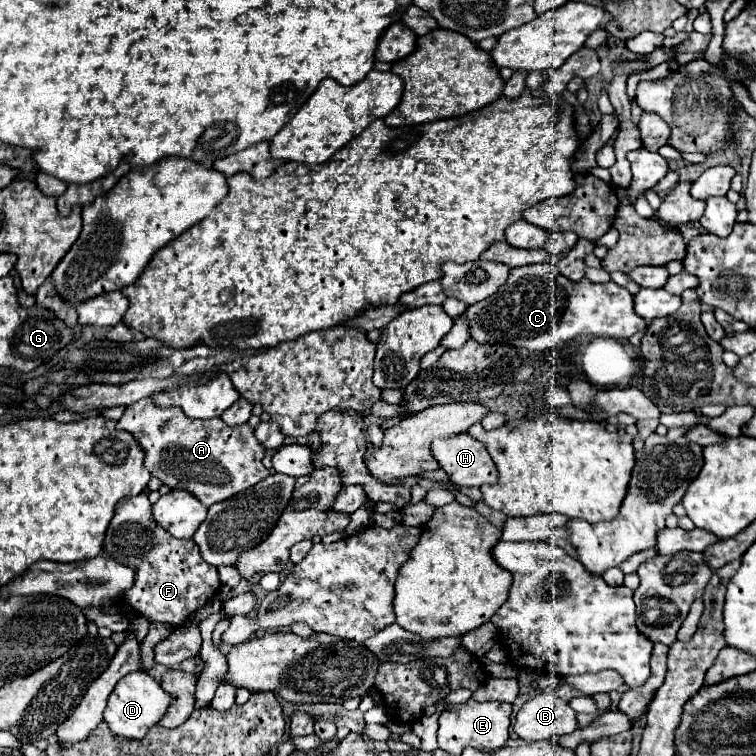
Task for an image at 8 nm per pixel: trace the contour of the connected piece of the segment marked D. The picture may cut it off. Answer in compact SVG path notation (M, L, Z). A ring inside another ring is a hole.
M137 670L137 672L123 676L117 682L115 690L109 696L107 708L105 708L105 722L109 724L113 734L123 736L123 738L141 740L145 738L149 728L155 726L163 718L169 704L171 704L171 696L161 688L161 684L155 678L151 678L147 672Z

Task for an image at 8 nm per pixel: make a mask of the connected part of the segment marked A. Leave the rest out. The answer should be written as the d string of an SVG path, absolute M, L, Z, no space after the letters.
M145 398L129 406L117 426L131 432L147 450L145 466L151 476L157 476L151 477L147 485L149 492L157 491L162 482L169 488L181 486L195 494L205 506L211 506L255 486L269 476L269 470L261 462L265 450L257 442L249 424L231 428L221 422L221 418L193 420L185 416L181 408L159 408Z

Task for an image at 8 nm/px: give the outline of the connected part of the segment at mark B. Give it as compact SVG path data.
M541 692L517 712L513 730L523 740L545 740L569 734L577 728L577 712L553 692Z

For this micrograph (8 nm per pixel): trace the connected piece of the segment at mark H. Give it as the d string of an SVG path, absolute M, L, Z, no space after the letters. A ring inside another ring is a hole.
M461 432L451 438L435 438L431 450L441 468L451 474L451 482L455 486L495 484L499 478L487 446L469 432Z

